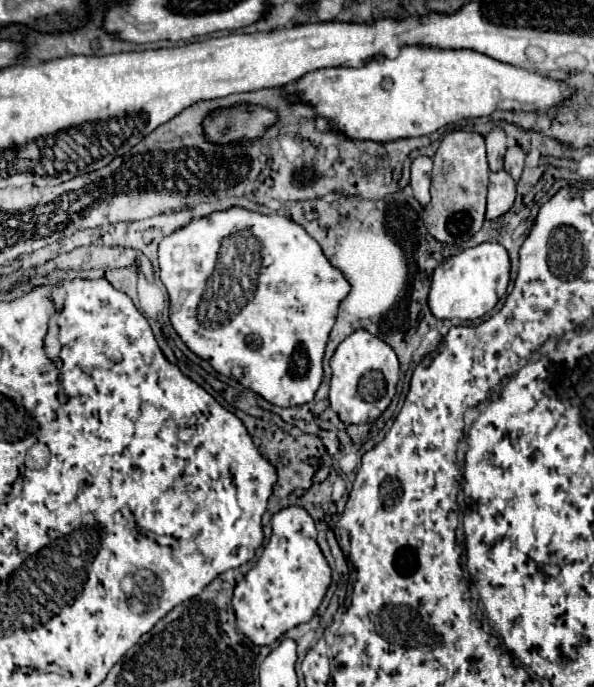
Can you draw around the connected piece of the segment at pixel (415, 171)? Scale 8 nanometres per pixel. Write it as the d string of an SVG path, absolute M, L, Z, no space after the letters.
M418 155L412 161L410 167L410 187L414 191L414 197L420 201L420 205L426 205L430 201L430 171L432 171L432 159L426 155Z

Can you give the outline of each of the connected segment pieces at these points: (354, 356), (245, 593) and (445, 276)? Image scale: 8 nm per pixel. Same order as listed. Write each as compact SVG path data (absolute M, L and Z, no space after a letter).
M358 329L336 347L330 359L330 367L330 405L344 423L374 421L386 411L396 393L400 377L400 365L390 345L386 345L382 339L374 337L366 329Z
M284 507L272 517L272 537L258 559L258 563L246 573L244 583L236 585L234 589L234 611L236 611L236 625L238 629L254 643L254 645L272 645L280 635L288 629L306 623L318 611L326 589L330 585L330 567L316 543L316 527L312 517L302 507Z
M480 243L448 257L434 269L428 307L438 319L478 319L488 313L506 293L510 281L508 253L500 243Z

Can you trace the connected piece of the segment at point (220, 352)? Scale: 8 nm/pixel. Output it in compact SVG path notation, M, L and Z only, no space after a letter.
M230 207L226 211L214 211L214 213L206 215L206 217L194 217L182 229L176 229L174 233L166 235L160 241L158 259L160 259L160 279L162 279L162 283L164 283L166 291L168 291L168 297L170 297L170 321L172 321L176 333L180 335L180 339L198 357L210 361L210 365L218 373L238 379L244 387L256 391L258 395L262 395L266 401L270 401L274 405L296 407L296 405L304 405L304 403L314 399L314 393L318 391L320 381L322 381L324 349L326 349L328 335L330 335L330 331L334 327L334 321L336 321L338 305L342 303L342 299L350 291L350 283L346 281L346 277L342 275L340 269L330 265L330 261L322 253L322 249L320 249L316 239L312 239L298 223L294 223L288 217L264 215L264 213L248 211L248 209L242 209L242 207Z

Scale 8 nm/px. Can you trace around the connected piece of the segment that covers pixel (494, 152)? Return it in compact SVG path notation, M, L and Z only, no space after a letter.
M494 127L488 135L486 135L486 149L488 149L488 163L490 163L490 171L498 171L504 165L504 153L506 153L506 133L500 127Z

